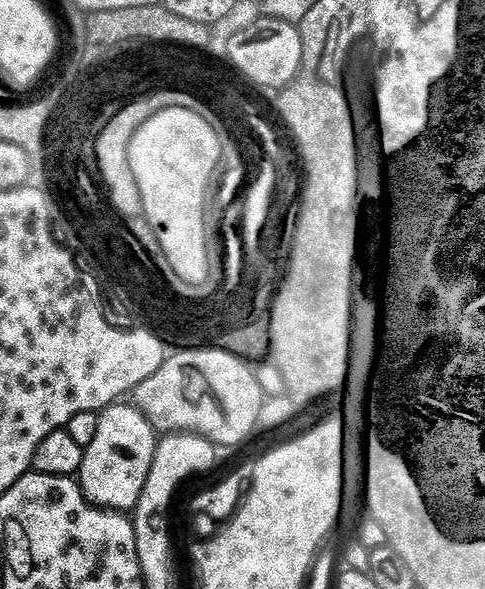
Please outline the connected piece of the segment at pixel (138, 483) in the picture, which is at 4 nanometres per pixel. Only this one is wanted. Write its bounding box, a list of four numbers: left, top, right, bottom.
[78,402,158,514]

